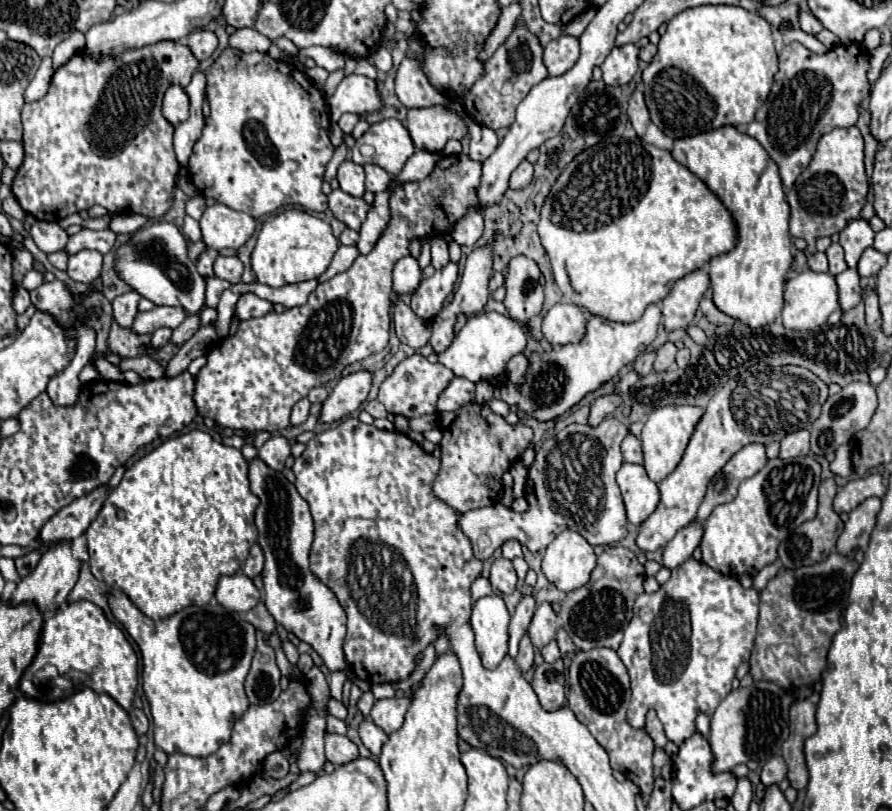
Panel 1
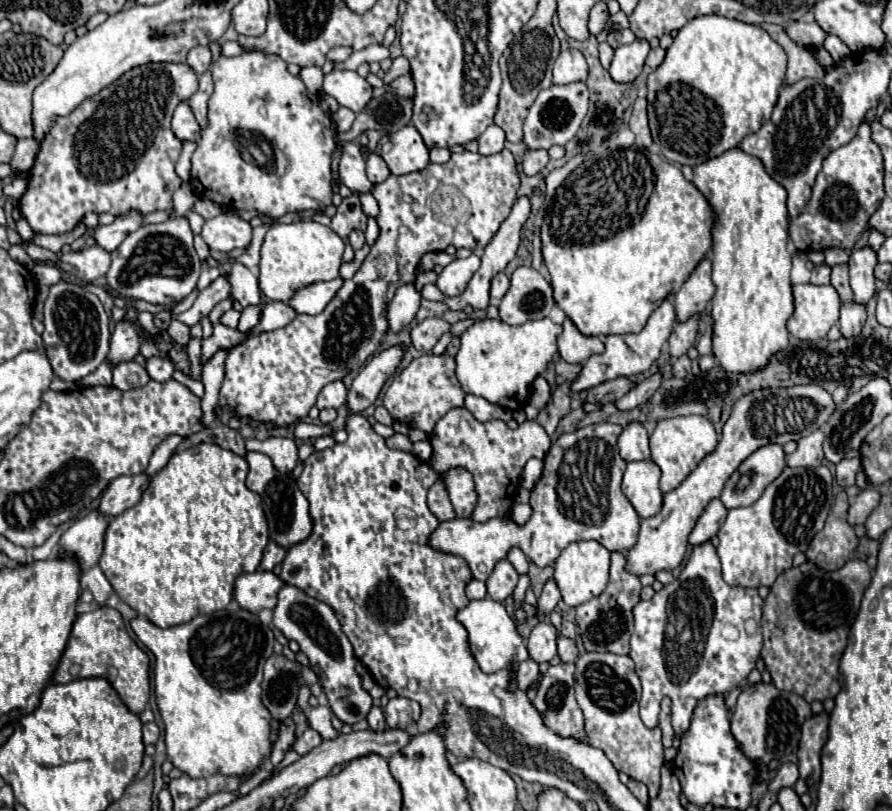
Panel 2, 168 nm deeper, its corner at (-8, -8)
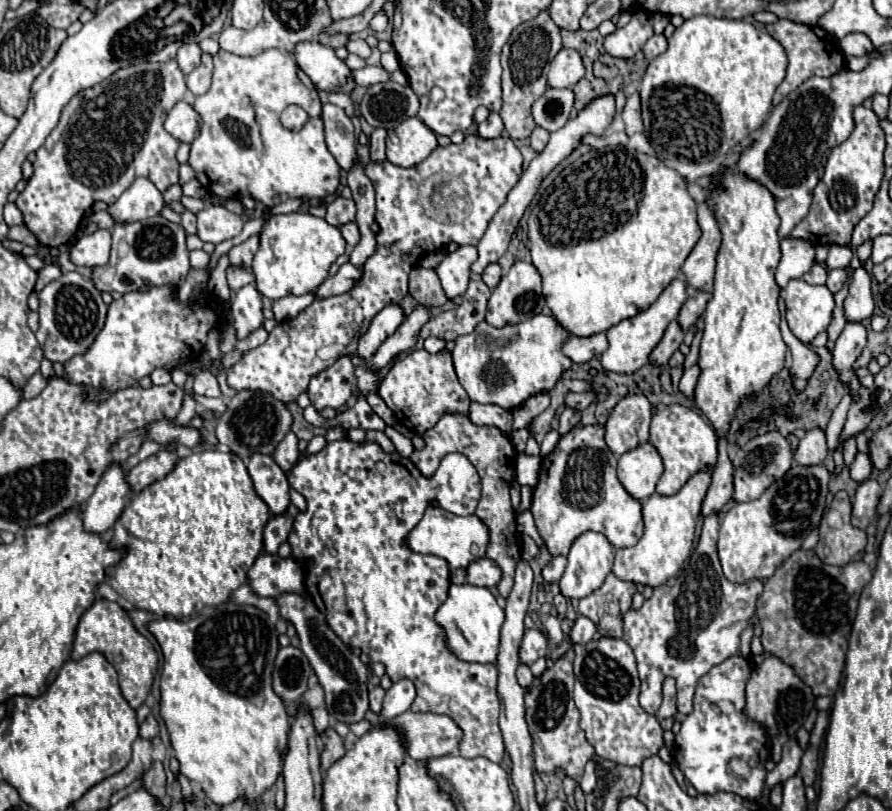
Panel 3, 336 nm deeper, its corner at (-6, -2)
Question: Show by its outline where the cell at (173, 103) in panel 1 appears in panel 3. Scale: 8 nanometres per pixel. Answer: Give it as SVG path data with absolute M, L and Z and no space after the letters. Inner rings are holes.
M185 100L177 102L167 114L165 130L179 142L193 142L193 138L199 134L199 118L193 106Z

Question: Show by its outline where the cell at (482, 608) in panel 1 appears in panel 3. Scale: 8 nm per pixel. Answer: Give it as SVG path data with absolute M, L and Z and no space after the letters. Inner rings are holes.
M451 584L449 596L443 606L437 610L437 624L441 624L449 638L449 648L465 662L495 662L497 648L499 648L499 630L503 624L503 608L497 604L495 596L487 588L471 586L471 584ZM455 620L465 620L465 636L457 628Z

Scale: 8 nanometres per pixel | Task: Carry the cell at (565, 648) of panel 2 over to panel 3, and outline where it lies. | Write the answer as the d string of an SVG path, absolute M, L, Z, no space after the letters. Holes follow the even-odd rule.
M579 616L575 620L575 624L571 626L571 632L569 632L571 644L585 644L595 636L595 632L597 632L597 626L589 618Z

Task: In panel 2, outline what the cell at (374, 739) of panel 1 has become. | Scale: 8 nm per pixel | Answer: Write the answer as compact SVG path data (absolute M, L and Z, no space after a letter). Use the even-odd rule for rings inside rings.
M373 706L373 708L371 708L371 712L369 712L369 716L367 716L367 722L369 722L369 728L371 728L371 730L377 730L377 732L381 732L381 730L387 728L387 722L385 722L385 718L383 718L383 710L381 710L379 706Z

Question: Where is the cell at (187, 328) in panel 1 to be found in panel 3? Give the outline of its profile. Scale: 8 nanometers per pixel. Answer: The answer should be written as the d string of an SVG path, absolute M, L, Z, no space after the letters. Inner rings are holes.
M227 268L227 284L231 288L231 292L237 292L241 286L251 284L255 278L251 274L251 270L245 268Z

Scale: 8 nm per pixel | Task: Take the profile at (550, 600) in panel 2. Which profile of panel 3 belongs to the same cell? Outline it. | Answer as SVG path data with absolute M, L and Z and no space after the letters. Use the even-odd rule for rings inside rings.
M557 556L553 558L545 568L543 568L543 580L545 584L555 584L565 570L565 556Z

